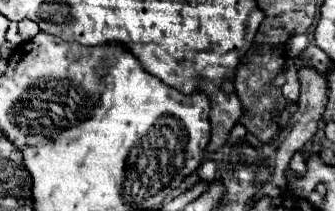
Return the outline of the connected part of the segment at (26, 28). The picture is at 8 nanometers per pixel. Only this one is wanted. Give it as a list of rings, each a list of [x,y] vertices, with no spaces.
[[[23,19],[23,21],[19,21],[19,35],[23,37],[23,41],[33,39],[37,33],[39,33],[39,27],[37,27],[35,21],[31,21],[31,19]]]

